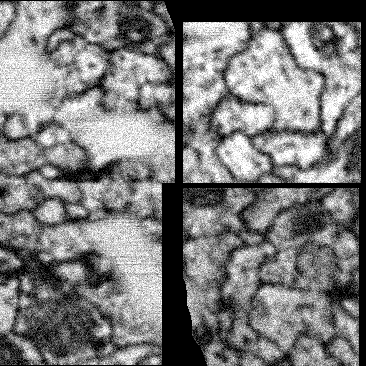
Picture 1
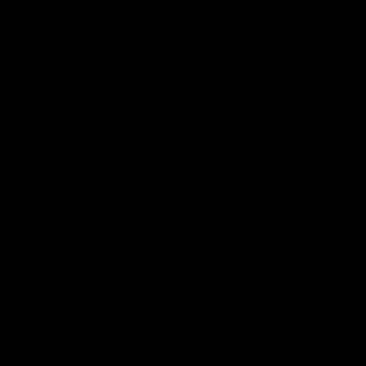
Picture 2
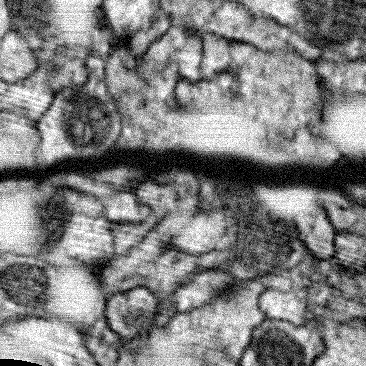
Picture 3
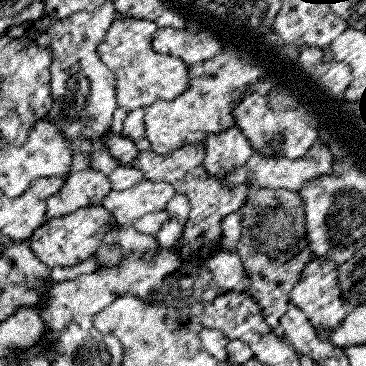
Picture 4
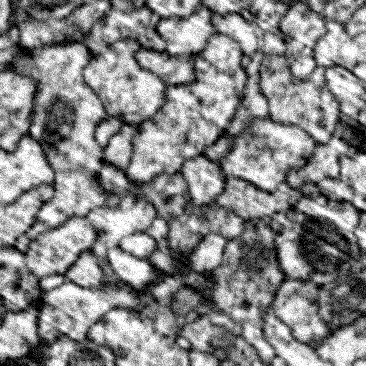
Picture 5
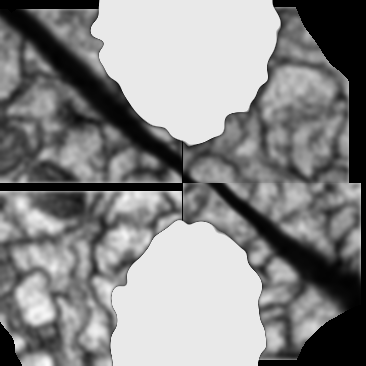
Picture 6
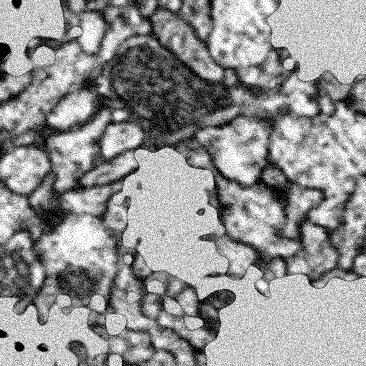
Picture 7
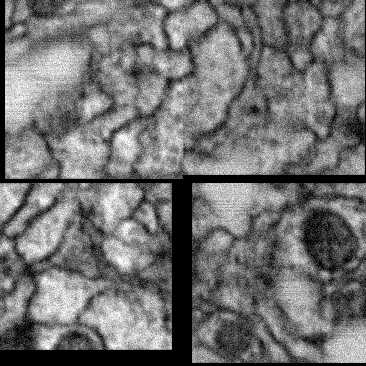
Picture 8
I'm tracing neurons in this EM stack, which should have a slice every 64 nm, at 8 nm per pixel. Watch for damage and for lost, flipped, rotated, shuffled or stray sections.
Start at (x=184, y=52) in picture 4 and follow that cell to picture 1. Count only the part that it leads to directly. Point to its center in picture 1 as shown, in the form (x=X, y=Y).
(x=233, y=114)

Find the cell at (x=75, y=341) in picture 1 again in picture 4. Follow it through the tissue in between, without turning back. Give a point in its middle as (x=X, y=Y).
(x=273, y=245)

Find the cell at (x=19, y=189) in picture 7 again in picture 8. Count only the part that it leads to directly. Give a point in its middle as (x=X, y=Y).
(x=230, y=336)

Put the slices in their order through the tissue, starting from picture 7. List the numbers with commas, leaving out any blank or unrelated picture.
7, 3, 6, 8, 5, 4, 1

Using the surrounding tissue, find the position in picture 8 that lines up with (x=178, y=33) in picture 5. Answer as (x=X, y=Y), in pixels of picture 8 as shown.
(x=182, y=28)

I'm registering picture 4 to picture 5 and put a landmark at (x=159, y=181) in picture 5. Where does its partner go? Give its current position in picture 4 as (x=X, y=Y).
(x=180, y=155)

